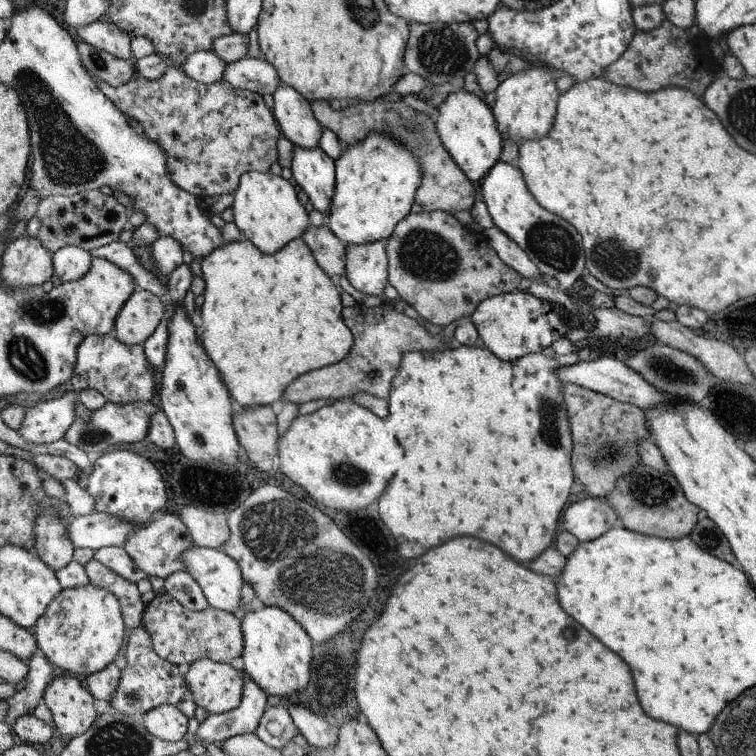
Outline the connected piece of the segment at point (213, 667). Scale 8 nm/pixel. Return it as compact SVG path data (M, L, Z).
M201 658L183 676L193 701L210 715L230 712L242 704L244 671L235 664Z

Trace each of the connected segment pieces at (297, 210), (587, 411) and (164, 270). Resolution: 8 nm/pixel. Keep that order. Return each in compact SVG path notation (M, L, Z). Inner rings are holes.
M272 171L247 173L239 181L239 188L233 196L233 221L243 232L244 238L250 240L264 254L274 254L291 240L301 237L309 225L301 193L288 179Z
M574 383L563 384L563 399L572 426L574 476L592 497L606 498L618 479L626 478L642 463L637 444L650 438L645 412Z
M161 236L150 245L155 260L155 274L158 278L166 277L178 268L184 260L184 250L181 242L171 236Z

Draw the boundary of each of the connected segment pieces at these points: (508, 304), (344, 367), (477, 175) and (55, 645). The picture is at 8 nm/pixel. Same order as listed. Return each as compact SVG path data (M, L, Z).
M519 290L483 300L472 314L471 321L477 328L482 346L493 352L500 360L515 361L527 354L541 353L543 348L548 348L555 340L566 336L567 330L570 330L572 326L567 326L567 316L564 310L566 309L559 304L551 303L537 298L529 292L525 293Z
M356 303L342 309L344 324L353 334L353 345L350 352L336 364L303 374L291 382L282 393L283 402L302 404L310 400L346 400L358 391L366 391L374 396L388 400L392 379L397 375L401 358L408 351L443 351L453 348L454 343L442 345L440 330L428 328L416 319L397 312L387 303L368 307Z
M465 89L450 93L438 108L435 125L444 148L472 182L480 180L500 160L502 152L503 140L493 110L484 99Z
M90 582L84 586L65 588L47 606L46 612L35 622L33 628L30 628L30 632L35 636L38 653L43 654L51 664L70 674L88 676L108 668L112 664L112 660L116 658L116 654L121 652L120 648L122 648L124 636L126 636L124 634L126 626L124 626L120 598L112 594L112 591Z

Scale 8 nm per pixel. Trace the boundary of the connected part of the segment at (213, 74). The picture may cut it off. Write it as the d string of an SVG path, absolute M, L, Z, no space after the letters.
M200 51L191 55L181 66L189 77L201 83L224 81L224 71L228 63L212 51Z

